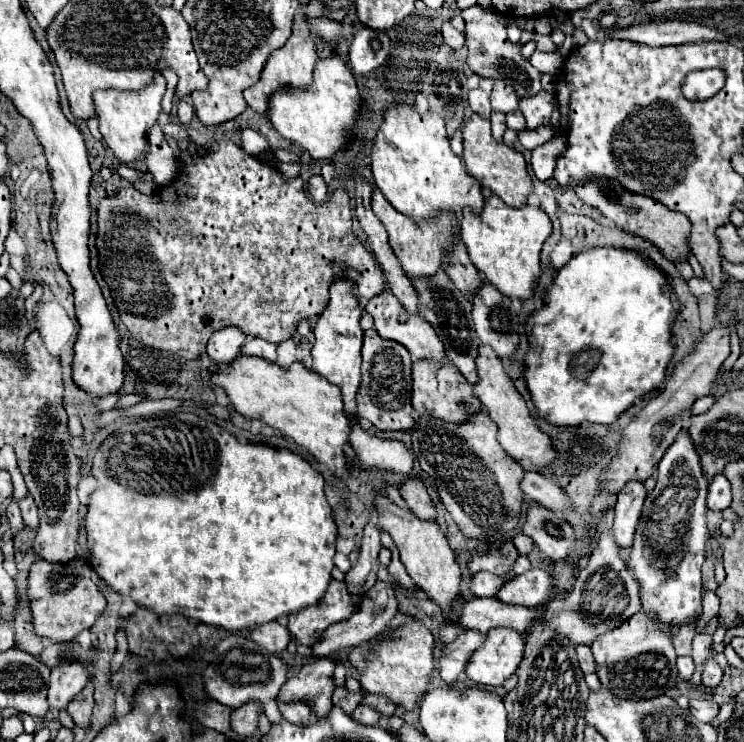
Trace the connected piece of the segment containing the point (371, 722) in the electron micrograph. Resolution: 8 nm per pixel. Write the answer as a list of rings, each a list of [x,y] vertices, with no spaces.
[[[358,706],[354,710],[352,718],[354,718],[354,722],[358,722],[362,726],[376,726],[380,720],[380,714],[378,714],[378,710],[370,710],[368,706]]]

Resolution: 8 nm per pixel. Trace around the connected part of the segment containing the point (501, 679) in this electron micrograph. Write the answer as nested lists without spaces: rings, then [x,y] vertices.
[[[494,628],[488,632],[486,646],[474,652],[466,666],[470,680],[486,686],[502,686],[520,666],[524,656],[524,638],[514,630]]]

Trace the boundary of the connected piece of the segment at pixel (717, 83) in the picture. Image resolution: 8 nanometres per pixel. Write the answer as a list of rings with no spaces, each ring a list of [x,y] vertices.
[[[714,68],[688,74],[688,78],[682,83],[682,92],[690,100],[704,100],[714,96],[722,86],[724,86],[724,72]]]

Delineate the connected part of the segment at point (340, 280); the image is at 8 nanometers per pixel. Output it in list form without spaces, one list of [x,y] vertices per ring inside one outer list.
[[[344,276],[334,278],[334,282],[330,284],[330,302],[314,326],[316,342],[312,346],[312,358],[314,358],[312,370],[342,390],[348,414],[356,412],[356,390],[360,382],[360,362],[362,362],[360,350],[364,338],[364,330],[360,328],[360,316],[362,308],[358,296],[354,294],[354,282]]]

